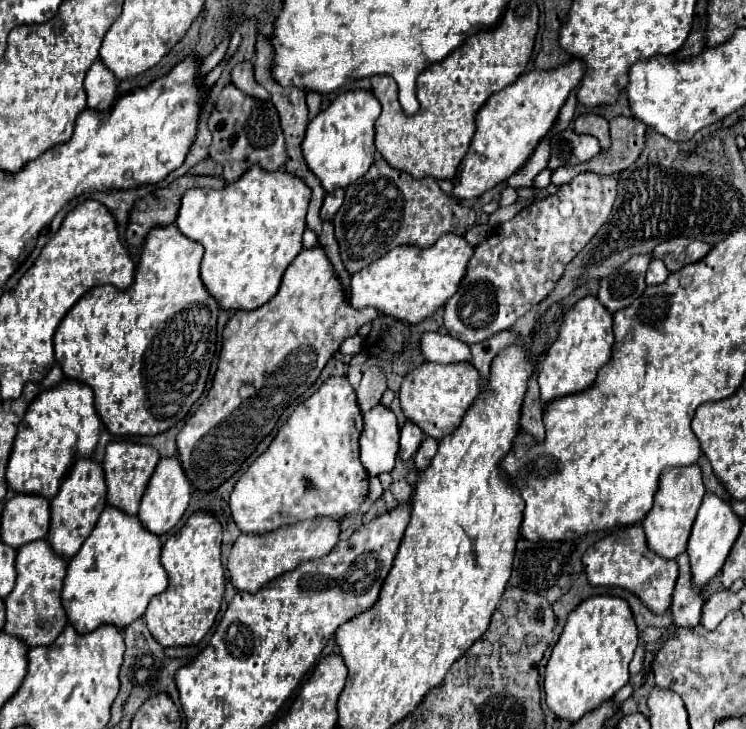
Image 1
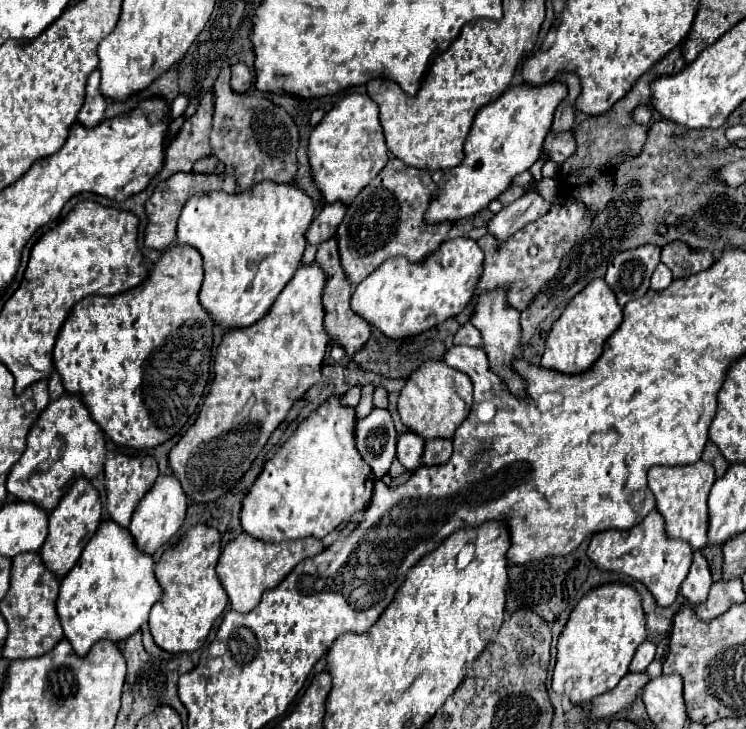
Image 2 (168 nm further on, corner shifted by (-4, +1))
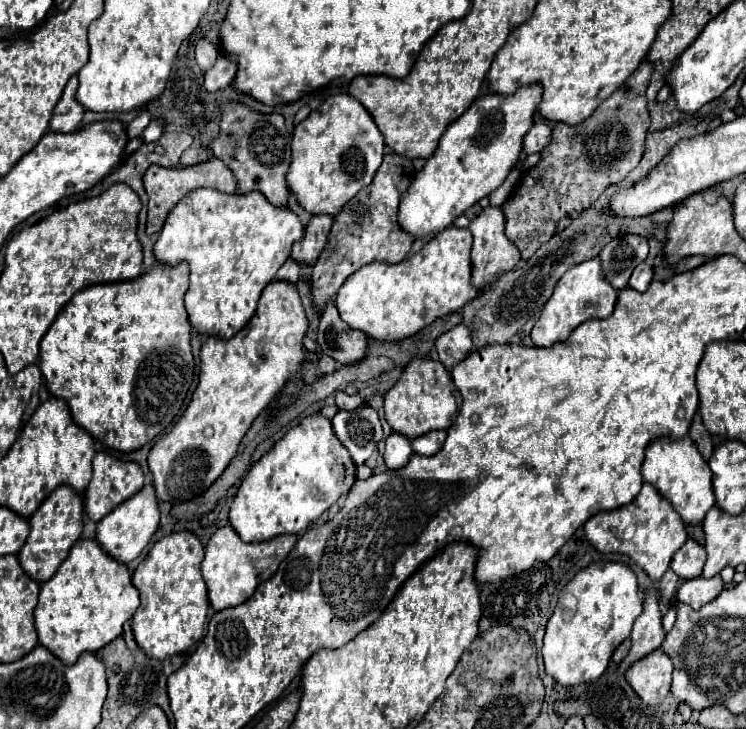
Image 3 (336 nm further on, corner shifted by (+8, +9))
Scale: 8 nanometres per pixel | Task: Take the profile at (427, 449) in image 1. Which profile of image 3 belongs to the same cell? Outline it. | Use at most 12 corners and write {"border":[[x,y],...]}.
{"border":[[446,430],[412,440],[416,454],[432,456],[446,440]]}

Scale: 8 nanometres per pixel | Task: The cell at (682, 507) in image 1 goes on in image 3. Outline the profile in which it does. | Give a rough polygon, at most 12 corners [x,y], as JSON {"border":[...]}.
{"border":[[690,436],[654,438],[642,476],[686,524],[714,506],[712,472]]}

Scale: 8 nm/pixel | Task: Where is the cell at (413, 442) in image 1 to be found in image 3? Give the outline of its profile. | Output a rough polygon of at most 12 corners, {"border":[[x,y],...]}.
{"border":[[406,436],[386,438],[384,464],[390,470],[402,468],[412,456]]}

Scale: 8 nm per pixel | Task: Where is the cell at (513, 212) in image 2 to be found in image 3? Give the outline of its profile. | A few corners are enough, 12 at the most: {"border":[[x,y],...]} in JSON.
{"border":[[488,206],[468,230],[472,282],[494,284],[520,262],[504,236],[502,208]]}

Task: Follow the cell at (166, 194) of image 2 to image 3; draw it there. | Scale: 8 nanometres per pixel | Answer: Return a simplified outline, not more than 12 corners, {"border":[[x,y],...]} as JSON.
{"border":[[218,158],[188,166],[150,166],[148,234],[192,190],[236,192],[236,178]]}

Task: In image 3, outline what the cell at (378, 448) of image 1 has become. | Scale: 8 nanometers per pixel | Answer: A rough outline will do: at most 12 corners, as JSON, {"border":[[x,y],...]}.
{"border":[[370,406],[340,410],[332,426],[354,464],[364,464],[382,440]]}

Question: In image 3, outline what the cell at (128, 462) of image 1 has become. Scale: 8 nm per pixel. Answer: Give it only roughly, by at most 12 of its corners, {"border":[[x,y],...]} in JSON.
{"border":[[106,452],[92,462],[84,510],[100,522],[144,488],[136,462]]}

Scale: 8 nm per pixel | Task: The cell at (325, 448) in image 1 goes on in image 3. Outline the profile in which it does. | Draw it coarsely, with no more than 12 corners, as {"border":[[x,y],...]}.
{"border":[[322,414],[242,480],[244,542],[300,534],[356,482]]}

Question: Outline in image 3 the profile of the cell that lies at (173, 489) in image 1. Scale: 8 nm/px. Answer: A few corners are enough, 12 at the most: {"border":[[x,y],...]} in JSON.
{"border":[[148,484],[98,522],[96,542],[122,564],[160,520]]}

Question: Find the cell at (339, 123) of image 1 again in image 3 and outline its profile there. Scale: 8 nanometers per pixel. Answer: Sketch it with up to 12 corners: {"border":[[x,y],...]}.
{"border":[[348,94],[294,128],[288,190],[336,216],[368,186],[384,136]]}

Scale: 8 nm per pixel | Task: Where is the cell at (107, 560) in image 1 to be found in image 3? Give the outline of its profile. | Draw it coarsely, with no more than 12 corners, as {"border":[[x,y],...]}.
{"border":[[96,540],[40,586],[40,646],[72,666],[140,604]]}

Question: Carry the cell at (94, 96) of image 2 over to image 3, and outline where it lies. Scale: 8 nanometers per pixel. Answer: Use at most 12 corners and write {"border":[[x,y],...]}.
{"border":[[72,76],[50,118],[50,132],[78,130],[84,108]]}

